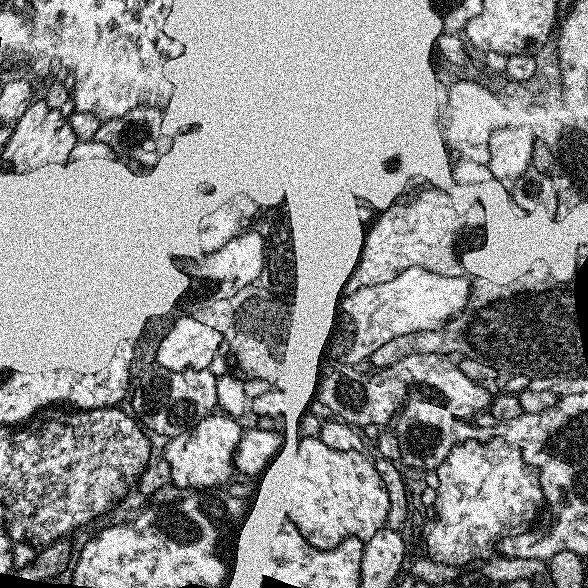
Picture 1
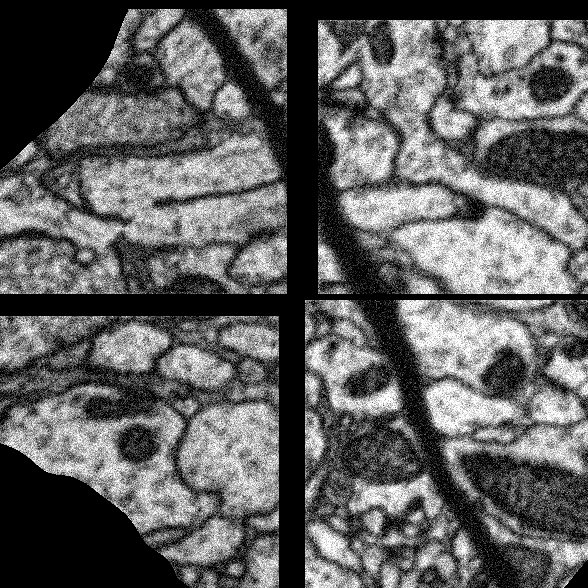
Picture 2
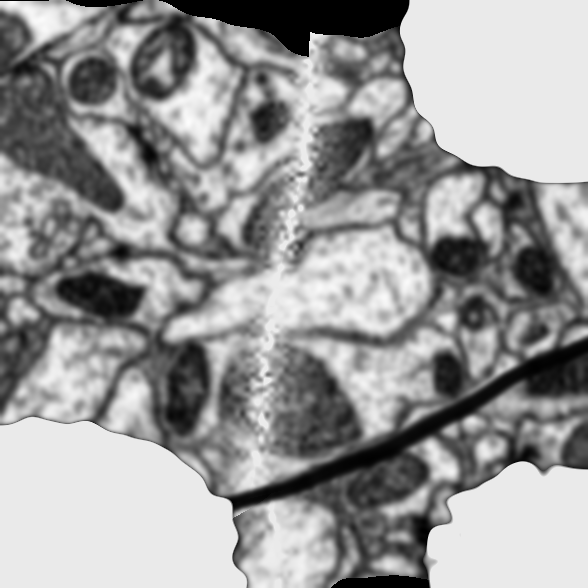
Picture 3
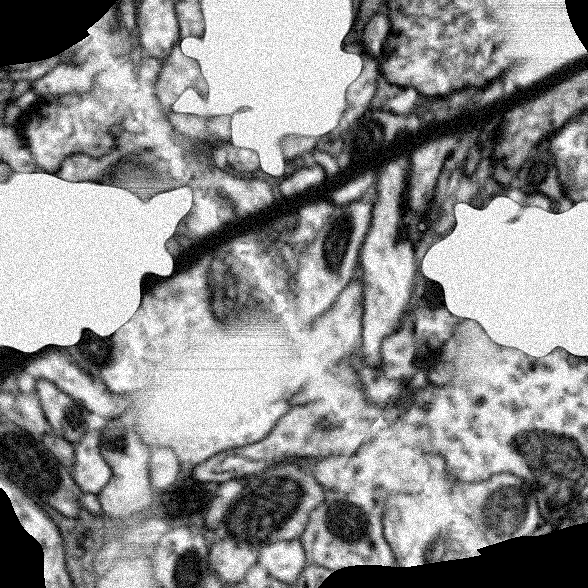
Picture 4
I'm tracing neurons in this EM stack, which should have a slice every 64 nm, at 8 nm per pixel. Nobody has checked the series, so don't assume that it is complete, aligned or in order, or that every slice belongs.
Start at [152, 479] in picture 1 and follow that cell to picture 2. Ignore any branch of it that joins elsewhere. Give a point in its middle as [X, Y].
[74, 356]

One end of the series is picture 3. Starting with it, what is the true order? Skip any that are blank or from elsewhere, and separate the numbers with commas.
3, 2, 4, 1

